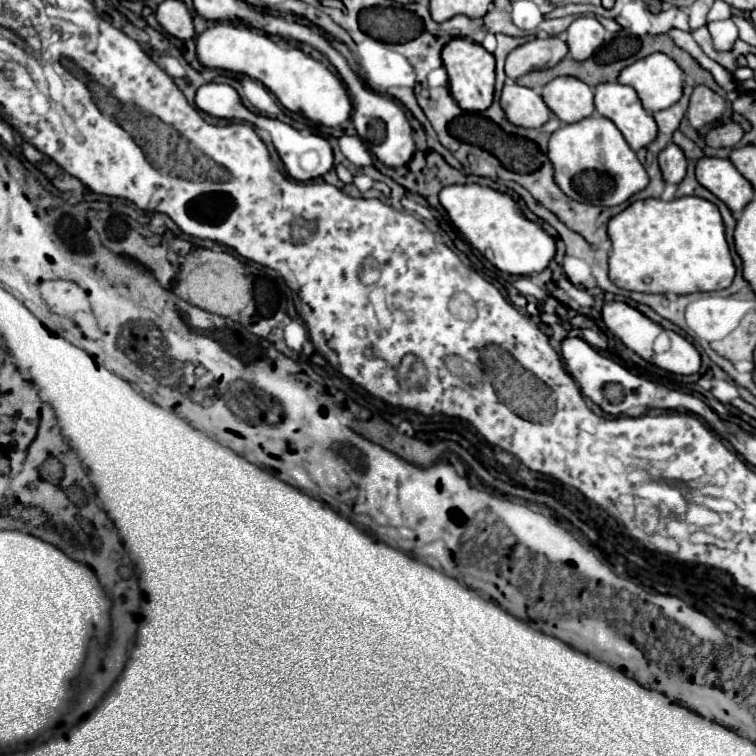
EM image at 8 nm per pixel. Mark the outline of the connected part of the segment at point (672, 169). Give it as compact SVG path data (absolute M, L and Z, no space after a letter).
M669 144L661 154L659 154L659 166L663 172L665 182L679 184L685 178L687 172L687 158L685 152L677 144Z

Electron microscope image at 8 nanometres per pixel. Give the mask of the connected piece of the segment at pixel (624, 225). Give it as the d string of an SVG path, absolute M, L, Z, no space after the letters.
M683 196L671 202L659 198L635 200L609 220L609 238L613 244L609 278L623 290L645 294L717 292L729 288L735 278L719 208L699 196Z

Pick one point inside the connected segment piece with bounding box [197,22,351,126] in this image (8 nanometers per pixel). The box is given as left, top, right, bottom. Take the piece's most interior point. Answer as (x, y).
(302, 84)

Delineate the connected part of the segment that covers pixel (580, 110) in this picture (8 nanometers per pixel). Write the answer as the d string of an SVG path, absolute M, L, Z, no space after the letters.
M573 76L555 78L541 90L541 96L551 112L565 124L579 122L595 112L593 88Z

